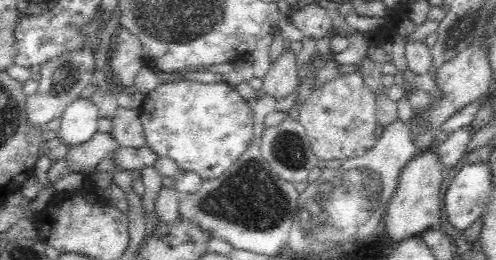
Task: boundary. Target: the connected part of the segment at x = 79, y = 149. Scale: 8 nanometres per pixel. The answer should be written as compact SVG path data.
M95 132L85 144L71 146L63 159L67 162L70 170L89 176L95 172L101 160L115 154L118 148L117 140L112 134Z

